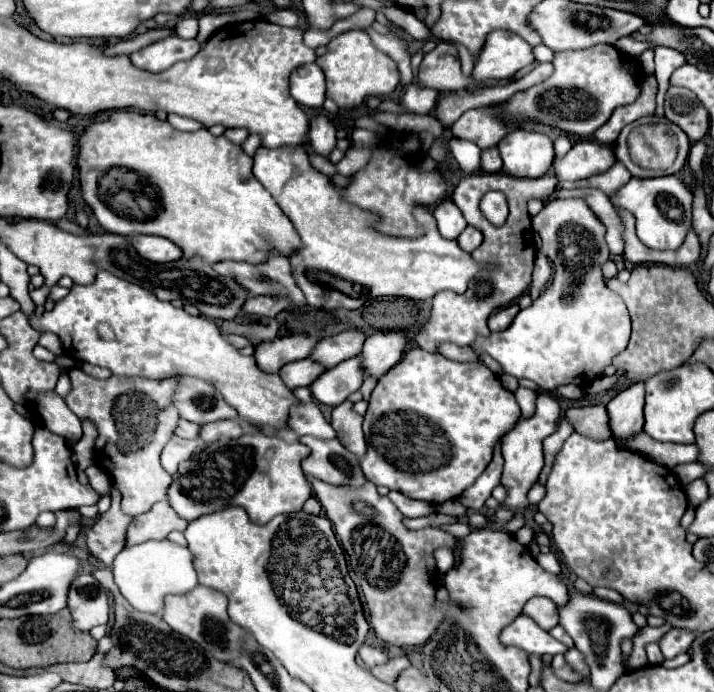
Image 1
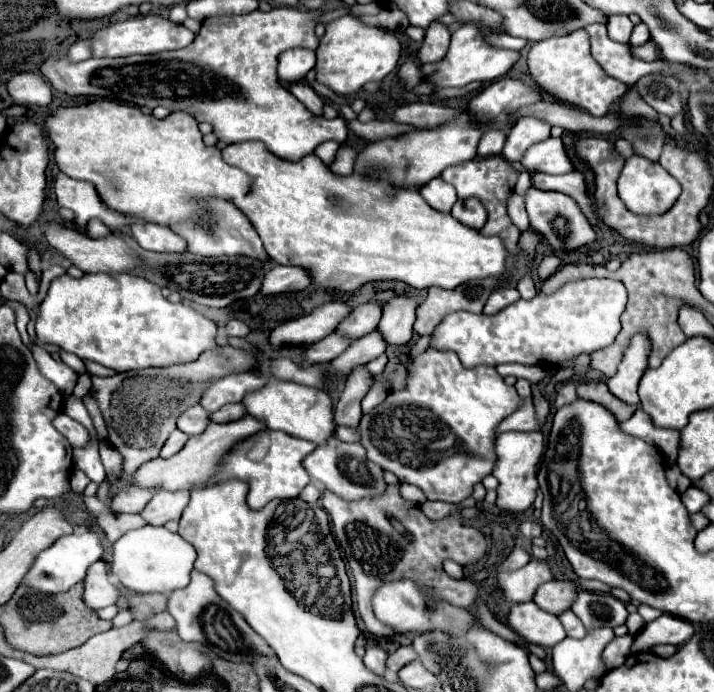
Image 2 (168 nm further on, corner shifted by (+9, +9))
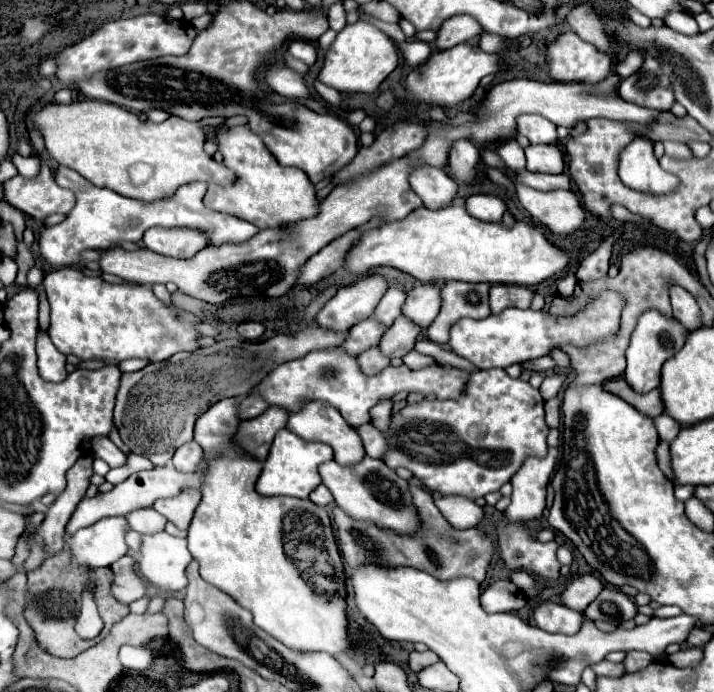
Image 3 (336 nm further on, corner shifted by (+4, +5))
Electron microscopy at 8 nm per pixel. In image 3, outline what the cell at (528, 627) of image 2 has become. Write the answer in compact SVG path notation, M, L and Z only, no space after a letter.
M544 601L534 611L534 621L548 633L576 633L582 627L584 613L556 601Z

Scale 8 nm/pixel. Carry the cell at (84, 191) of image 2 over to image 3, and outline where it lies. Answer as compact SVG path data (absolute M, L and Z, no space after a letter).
M60 165L56 169L56 183L60 187L74 191L74 195L78 199L74 209L66 215L66 219L62 223L58 223L54 227L42 225L42 229L40 229L42 257L50 265L56 265L56 267L78 265L82 253L90 251L90 249L106 251L106 249L118 247L122 241L140 243L146 229L150 229L154 225L160 225L160 227L198 227L200 231L210 233L210 245L228 243L228 241L242 243L260 231L258 227L254 227L248 221L206 209L202 203L202 197L204 197L202 181L182 185L176 189L174 195L158 199L154 203L130 199L130 197L124 197L112 189L104 189L104 187L100 189L100 187L92 185L90 181L86 181L80 173L76 173L70 167L64 167L64 165Z

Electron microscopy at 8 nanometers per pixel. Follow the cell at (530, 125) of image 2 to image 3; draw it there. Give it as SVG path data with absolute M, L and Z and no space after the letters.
M520 115L518 117L518 135L530 139L532 145L536 143L554 143L556 141L556 125L550 123L542 115Z

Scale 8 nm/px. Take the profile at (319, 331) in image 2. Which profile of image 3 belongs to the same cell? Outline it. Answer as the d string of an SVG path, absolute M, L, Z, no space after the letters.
M368 275L352 285L340 287L316 315L316 323L326 329L346 331L374 313L386 289L386 279L380 275Z

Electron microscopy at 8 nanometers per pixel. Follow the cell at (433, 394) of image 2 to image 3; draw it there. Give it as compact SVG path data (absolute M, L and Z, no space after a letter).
M486 369L470 375L466 393L460 401L424 399L416 405L406 405L398 415L394 415L390 429L384 433L390 443L390 451L386 453L384 463L392 469L410 469L414 477L418 477L430 491L476 499L498 491L504 483L508 483L530 455L546 455L548 431L550 429L544 421L544 399L540 391L522 379L508 377L504 369Z

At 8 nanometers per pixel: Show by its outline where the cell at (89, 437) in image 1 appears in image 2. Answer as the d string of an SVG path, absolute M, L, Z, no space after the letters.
M83 373L83 375L79 375L79 381L73 389L73 397L83 399L89 393L89 389L91 389L91 377L89 377L89 373Z

